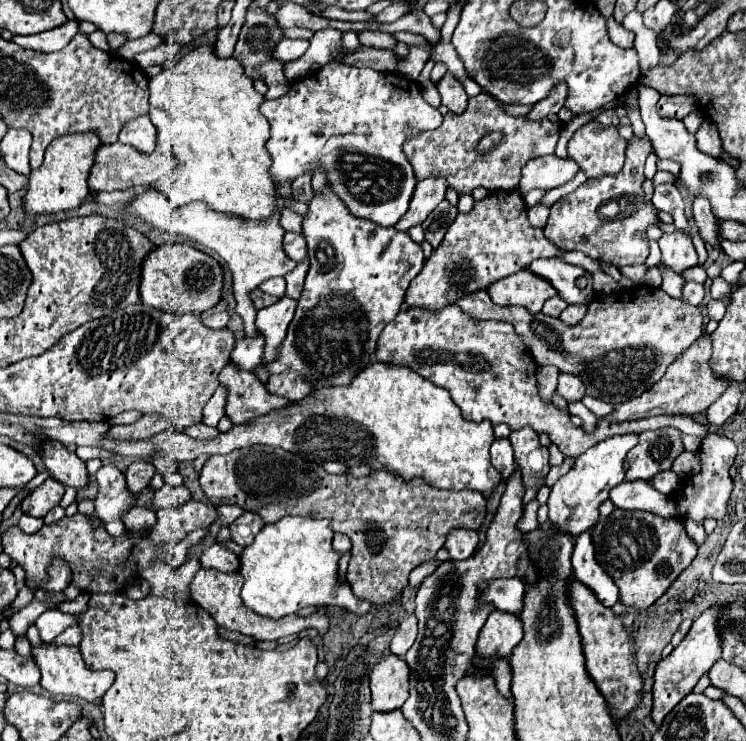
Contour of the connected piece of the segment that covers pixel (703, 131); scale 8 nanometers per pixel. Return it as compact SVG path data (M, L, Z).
M704 117L703 123L695 133L696 146L700 151L716 159L722 159L722 143L718 129L713 121Z

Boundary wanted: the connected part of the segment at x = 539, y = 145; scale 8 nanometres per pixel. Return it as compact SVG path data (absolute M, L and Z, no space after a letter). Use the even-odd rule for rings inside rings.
M484 91L468 99L468 107L462 115L448 111L438 129L408 139L404 151L420 181L428 177L444 177L458 193L472 193L476 187L484 187L488 191L512 191L518 187L520 171L528 159L554 153L560 129L562 123L552 123L548 119L532 121L524 115L512 117L504 111L502 103ZM492 133L496 135L496 141L488 143ZM484 139L486 143L482 145L480 141Z

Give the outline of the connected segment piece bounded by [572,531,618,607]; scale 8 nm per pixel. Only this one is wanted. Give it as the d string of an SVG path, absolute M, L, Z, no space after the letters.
M584 531L582 535L576 537L572 567L574 567L574 577L580 583L584 583L604 607L612 607L618 601L618 587L594 559L590 531Z

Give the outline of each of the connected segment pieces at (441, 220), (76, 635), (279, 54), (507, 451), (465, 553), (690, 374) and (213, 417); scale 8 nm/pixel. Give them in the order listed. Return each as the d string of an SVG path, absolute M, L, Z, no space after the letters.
M446 199L426 217L426 221L422 223L422 229L426 233L426 241L432 245L432 247L438 247L448 231L448 227L454 223L456 219L456 213L458 209L452 207Z
M72 625L72 627L68 627L64 633L60 633L60 635L56 637L56 641L58 641L58 643L64 643L64 645L78 645L78 643L82 641L82 631L80 631L78 625Z
M282 39L278 45L276 45L276 51L274 51L274 57L276 61L282 61L282 63L288 63L288 61L294 61L298 59L300 55L304 55L304 51L308 49L308 41L304 39Z
M500 439L500 441L492 443L490 461L500 471L502 479L508 481L514 471L514 455L512 455L512 445L508 443L508 439Z
M456 529L448 535L444 547L450 551L450 557L454 561L468 559L478 547L478 533L470 529Z
M704 333L700 339L696 339L696 343L692 343L692 347L688 347L688 351L684 351L684 355L680 355L680 359L676 359L668 367L668 371L658 383L654 383L648 391L644 391L644 395L616 405L614 413L608 415L606 419L634 421L634 419L644 419L652 415L692 415L692 413L706 411L728 387L728 379L724 379L722 375L716 375L708 367L710 353L712 353L712 341L710 341L710 335Z
M218 387L216 393L210 397L210 401L204 407L202 423L208 427L216 427L218 421L224 417L224 403L226 403L226 391L224 387Z

